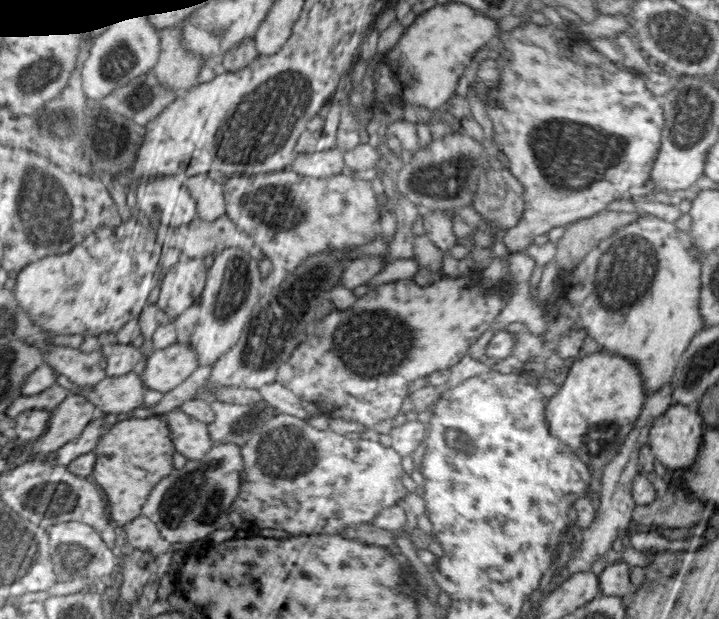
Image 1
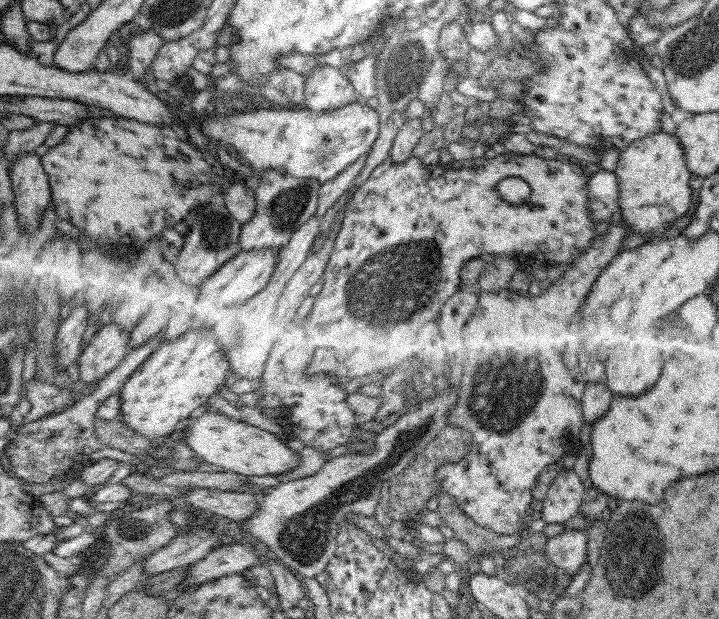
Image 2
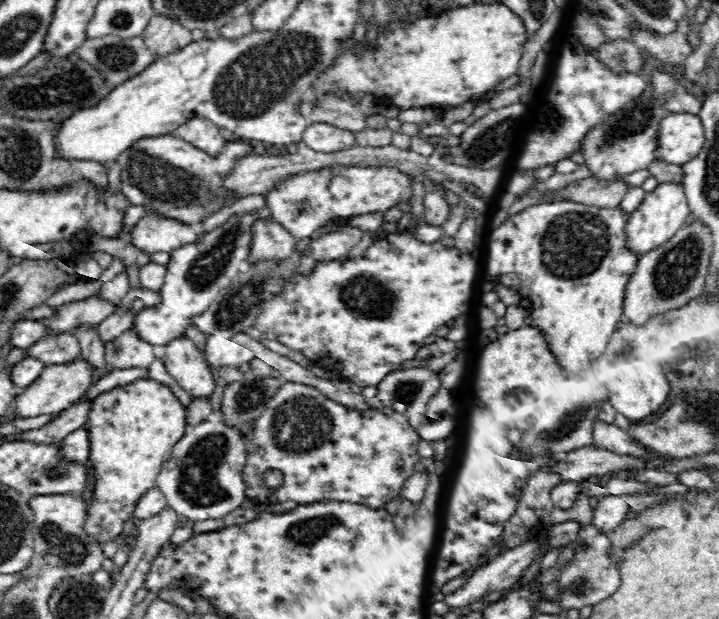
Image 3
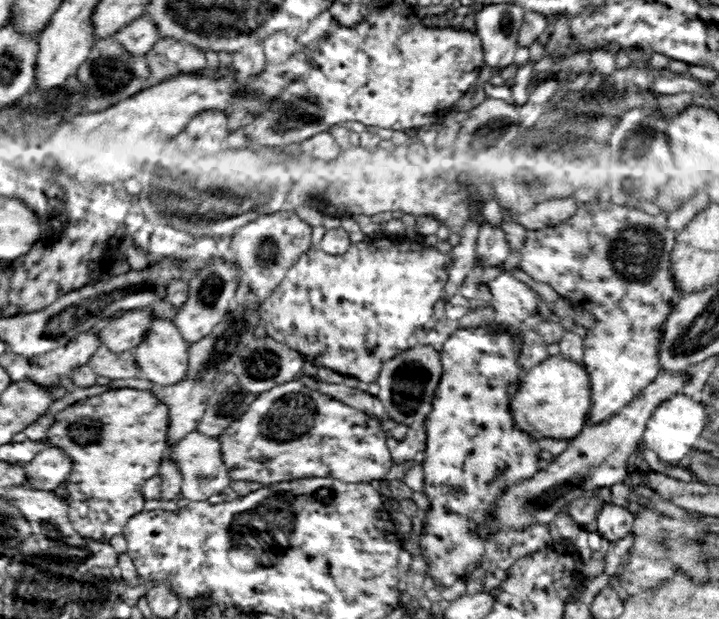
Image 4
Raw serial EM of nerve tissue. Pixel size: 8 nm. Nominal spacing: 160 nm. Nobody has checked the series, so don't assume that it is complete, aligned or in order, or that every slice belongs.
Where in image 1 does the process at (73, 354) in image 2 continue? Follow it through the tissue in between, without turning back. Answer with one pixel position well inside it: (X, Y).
(30, 424)

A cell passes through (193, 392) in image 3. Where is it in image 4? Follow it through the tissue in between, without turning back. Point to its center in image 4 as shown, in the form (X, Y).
(162, 356)

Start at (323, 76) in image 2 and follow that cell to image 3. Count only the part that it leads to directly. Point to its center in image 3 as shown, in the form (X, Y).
(322, 138)

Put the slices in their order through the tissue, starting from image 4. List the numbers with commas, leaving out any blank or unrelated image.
4, 3, 1, 2

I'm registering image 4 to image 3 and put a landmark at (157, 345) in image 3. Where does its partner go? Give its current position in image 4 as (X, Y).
(140, 347)

